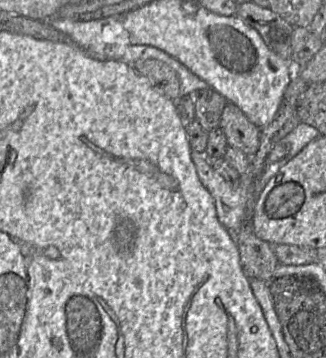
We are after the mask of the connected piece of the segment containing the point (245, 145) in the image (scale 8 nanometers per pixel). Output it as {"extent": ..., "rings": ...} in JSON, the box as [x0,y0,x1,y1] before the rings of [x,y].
{"extent":[219,102,261,157],"rings":[[[227,102],[219,123],[228,146],[237,148],[249,157],[258,150],[261,129],[255,126],[234,104]]]}

